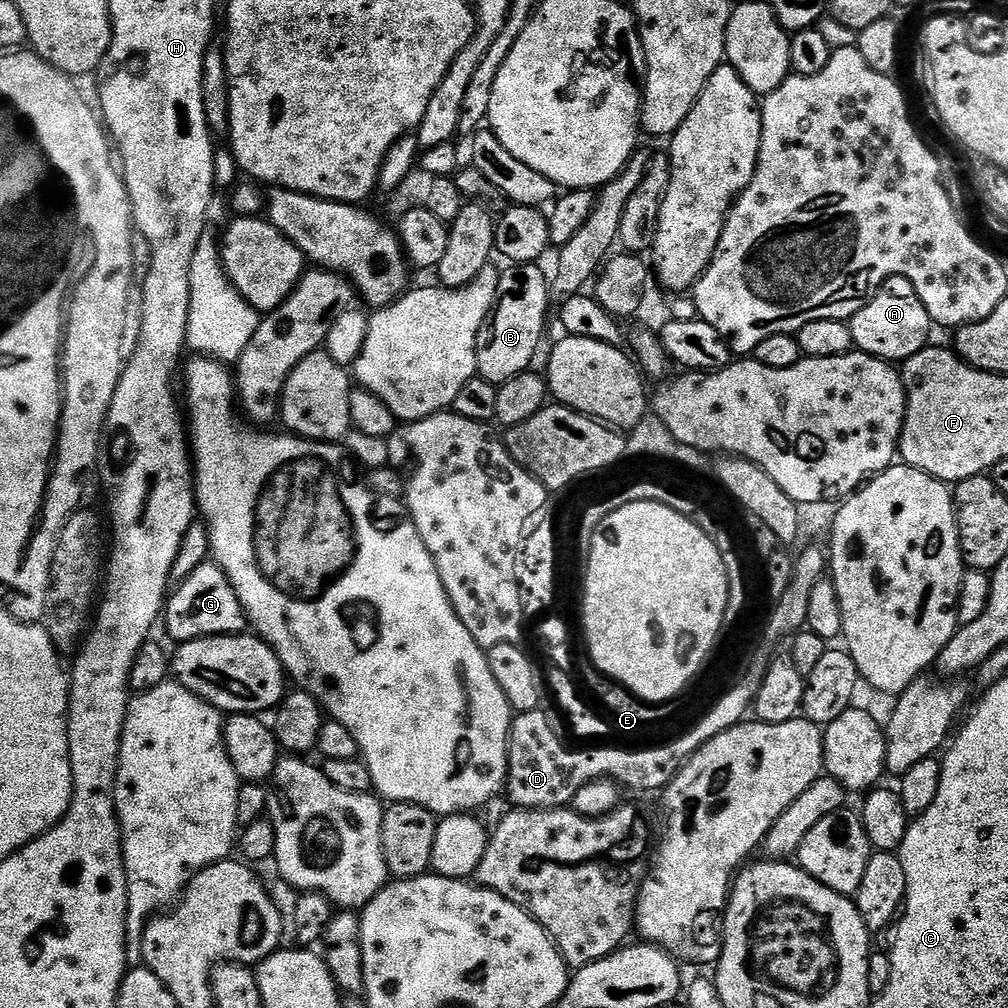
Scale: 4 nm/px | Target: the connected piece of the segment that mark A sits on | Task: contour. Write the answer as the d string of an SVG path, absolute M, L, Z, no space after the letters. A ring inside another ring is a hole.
M895 276L882 285L877 292L854 314L850 321L852 343L859 351L879 360L903 362L929 347L934 331L932 316L926 310L918 290L905 276Z

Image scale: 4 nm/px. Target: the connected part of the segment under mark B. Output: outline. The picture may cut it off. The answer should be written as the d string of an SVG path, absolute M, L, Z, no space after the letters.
M539 263L518 264L505 267L500 273L500 285L496 295L496 305L492 313L482 326L476 343L476 370L481 380L488 380L494 385L505 384L510 378L529 371L533 367L532 359L540 348L540 339L546 336L546 323L544 319L548 316L548 294L550 295L549 277L544 277Z

